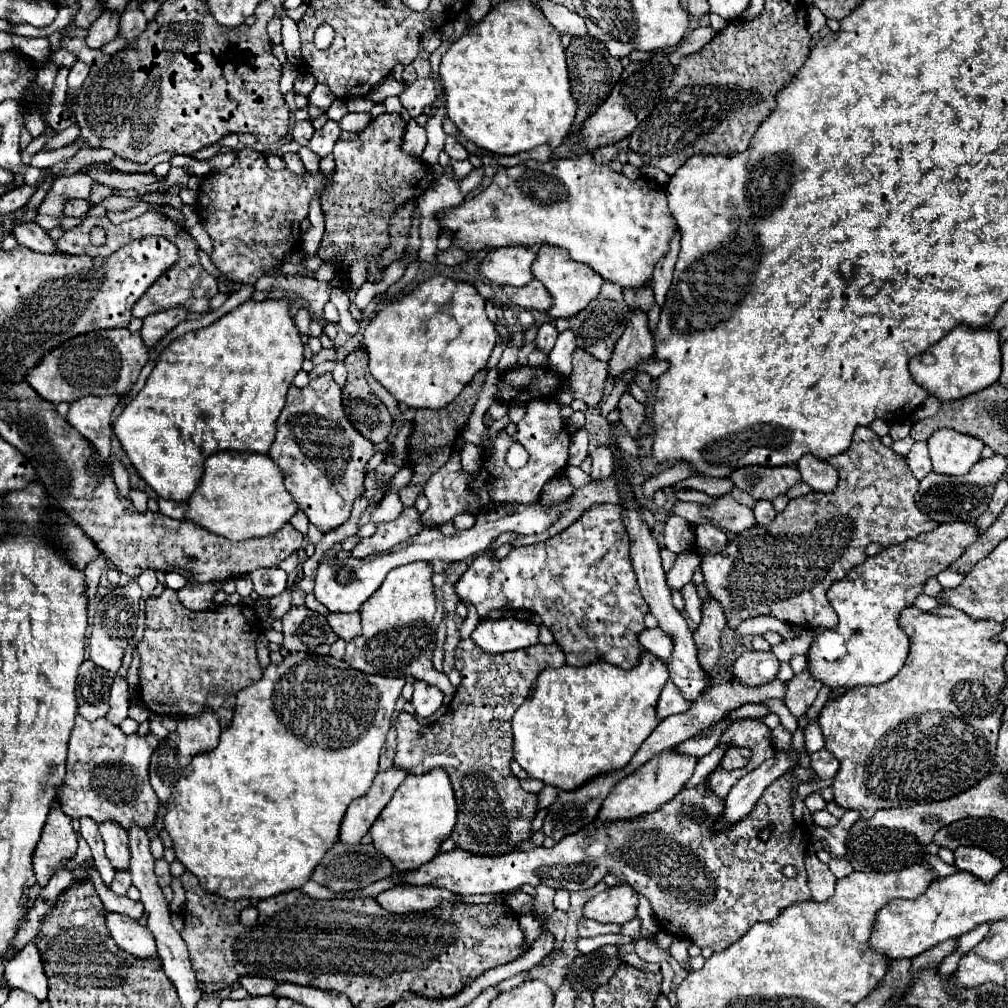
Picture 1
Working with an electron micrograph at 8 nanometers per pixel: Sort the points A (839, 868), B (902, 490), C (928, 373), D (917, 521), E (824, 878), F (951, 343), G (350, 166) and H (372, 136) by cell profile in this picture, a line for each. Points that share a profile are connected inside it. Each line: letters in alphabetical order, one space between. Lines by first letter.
A
B D
C F
E
G H

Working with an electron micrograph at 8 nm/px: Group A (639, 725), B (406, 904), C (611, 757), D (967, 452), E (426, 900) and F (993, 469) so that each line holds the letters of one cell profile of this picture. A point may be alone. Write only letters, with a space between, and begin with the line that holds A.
A C
B E
D
F

